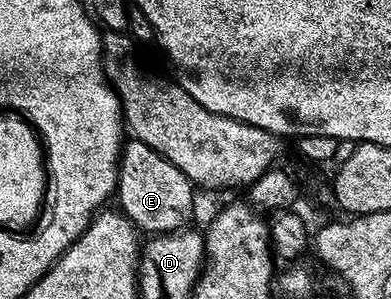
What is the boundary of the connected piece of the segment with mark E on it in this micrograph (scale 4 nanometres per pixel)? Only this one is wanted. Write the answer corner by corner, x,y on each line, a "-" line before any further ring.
133,138
122,146
118,162
118,187
116,189
117,207
134,223
134,227
146,234
165,234
187,227
190,211
194,204
190,195
196,192
195,185
168,158
156,154
152,146

